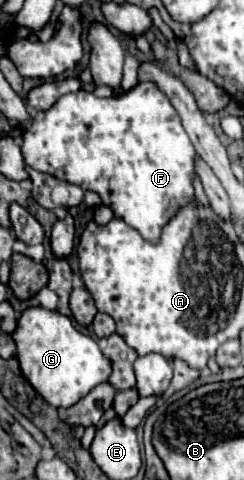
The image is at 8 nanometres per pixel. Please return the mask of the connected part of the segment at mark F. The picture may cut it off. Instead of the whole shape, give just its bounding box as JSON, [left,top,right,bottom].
[21,82,195,242]

